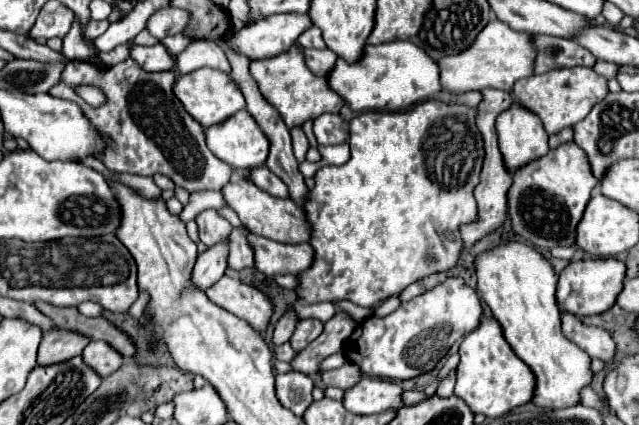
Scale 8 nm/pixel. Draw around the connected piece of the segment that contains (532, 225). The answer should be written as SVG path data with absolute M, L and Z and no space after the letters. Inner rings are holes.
M572 142L548 150L546 156L528 162L512 172L512 186L508 190L508 212L516 234L538 248L574 246L576 226L596 186L586 152Z

